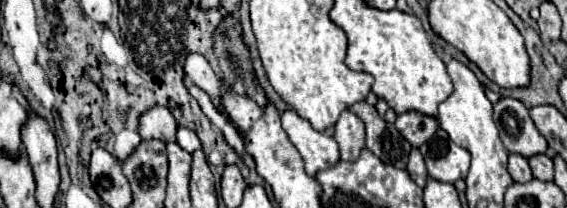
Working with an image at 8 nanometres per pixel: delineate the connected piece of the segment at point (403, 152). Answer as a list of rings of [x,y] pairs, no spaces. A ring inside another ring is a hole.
[[[365,101],[355,103],[351,111],[365,123],[367,149],[371,149],[371,153],[375,153],[383,163],[395,165],[397,169],[405,169],[411,145],[401,137],[395,125],[383,121],[377,115],[375,107],[367,105]]]

